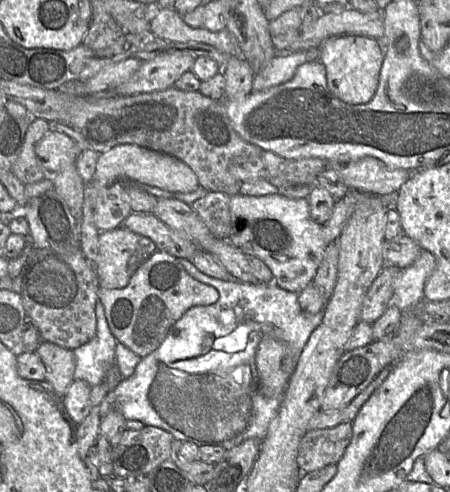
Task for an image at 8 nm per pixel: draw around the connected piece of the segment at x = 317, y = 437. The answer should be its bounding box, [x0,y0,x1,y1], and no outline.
[297,422,352,472]

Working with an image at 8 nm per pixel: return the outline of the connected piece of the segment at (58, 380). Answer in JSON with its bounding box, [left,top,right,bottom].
[35,341,75,396]

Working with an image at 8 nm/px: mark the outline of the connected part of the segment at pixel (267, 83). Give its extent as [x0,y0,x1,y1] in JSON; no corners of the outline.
[252,51,305,91]

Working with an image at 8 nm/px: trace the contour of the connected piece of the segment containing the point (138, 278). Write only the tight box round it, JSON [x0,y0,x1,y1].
[99,250,219,357]

